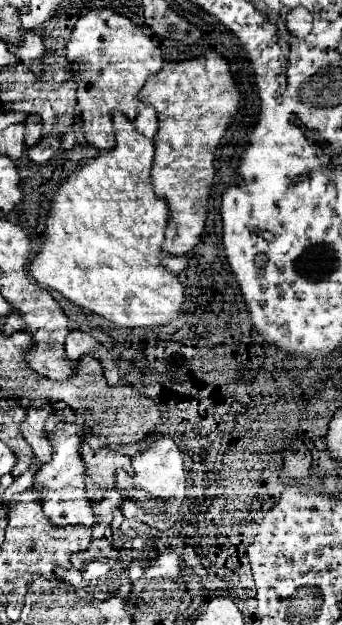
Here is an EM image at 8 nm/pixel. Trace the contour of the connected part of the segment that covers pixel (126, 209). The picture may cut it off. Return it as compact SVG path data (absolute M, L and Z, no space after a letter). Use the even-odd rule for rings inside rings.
M113 112L113 130L115 130L115 148L107 150L107 152L99 152L99 156L89 158L89 160L81 160L77 164L77 170L73 174L69 174L69 178L59 186L59 190L55 192L55 196L51 198L51 208L47 212L47 220L45 220L45 232L43 232L43 244L39 248L39 252L33 256L31 264L29 264L29 272L31 276L47 286L53 288L57 292L61 292L67 300L71 300L73 304L87 308L99 316L103 316L105 320L117 324L117 326L125 326L125 328L147 328L147 326L155 326L155 324L167 324L171 320L175 320L185 304L185 286L179 282L179 276L173 272L167 272L159 260L161 260L161 244L163 244L163 234L167 228L167 204L165 200L157 198L149 180L149 172L151 172L151 164L153 164L153 140L141 136L133 124L129 122L129 118L121 112Z

